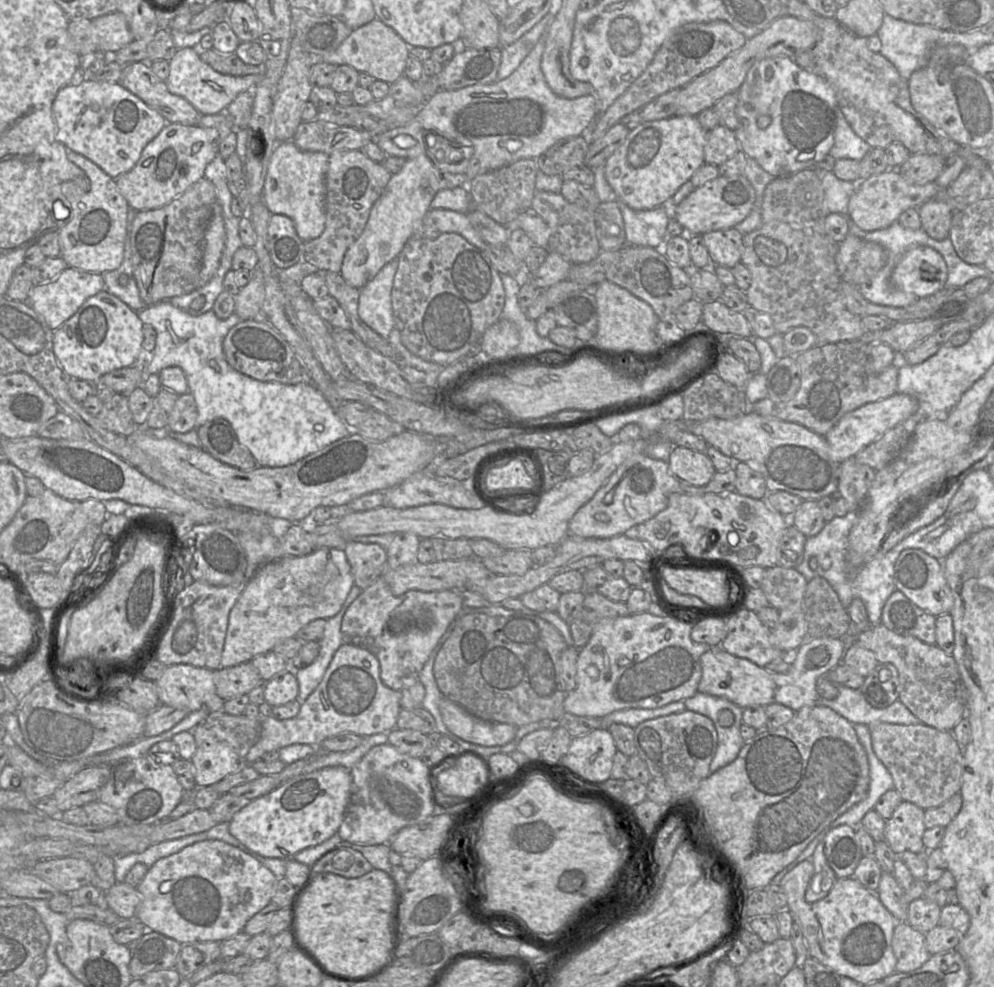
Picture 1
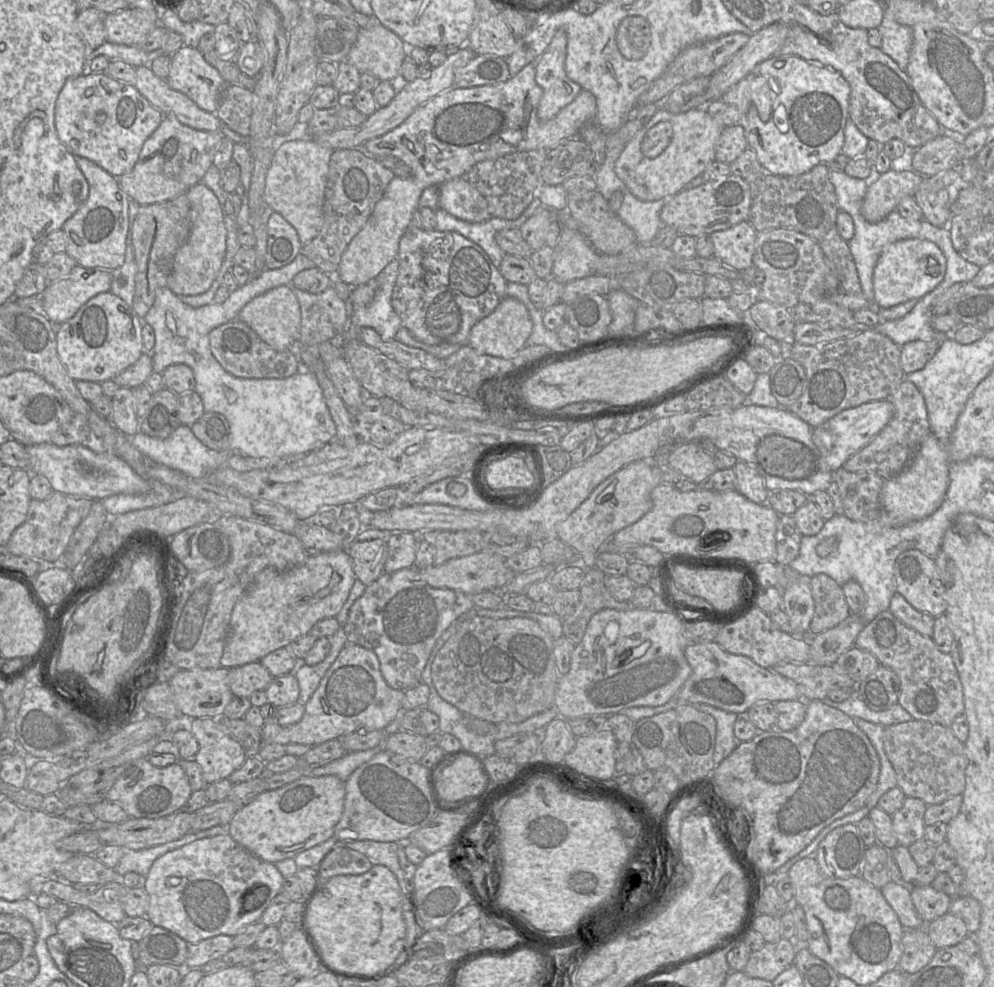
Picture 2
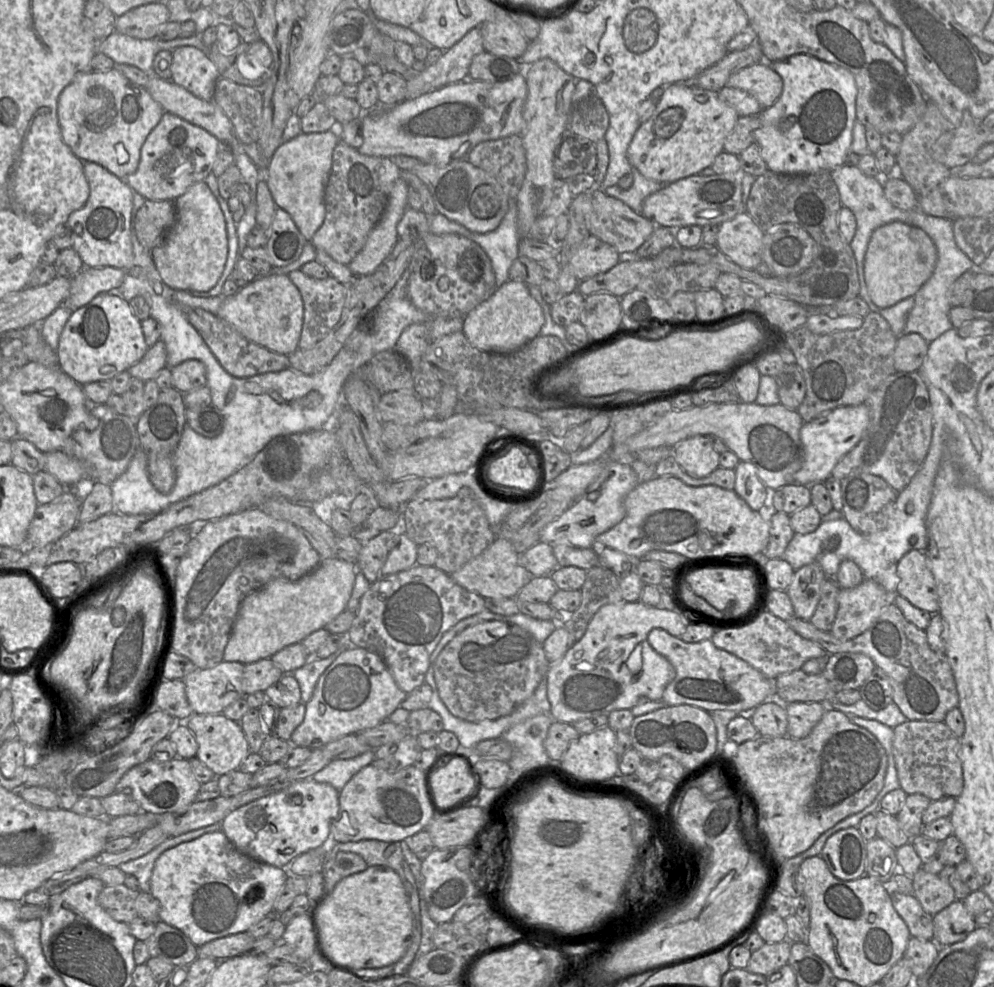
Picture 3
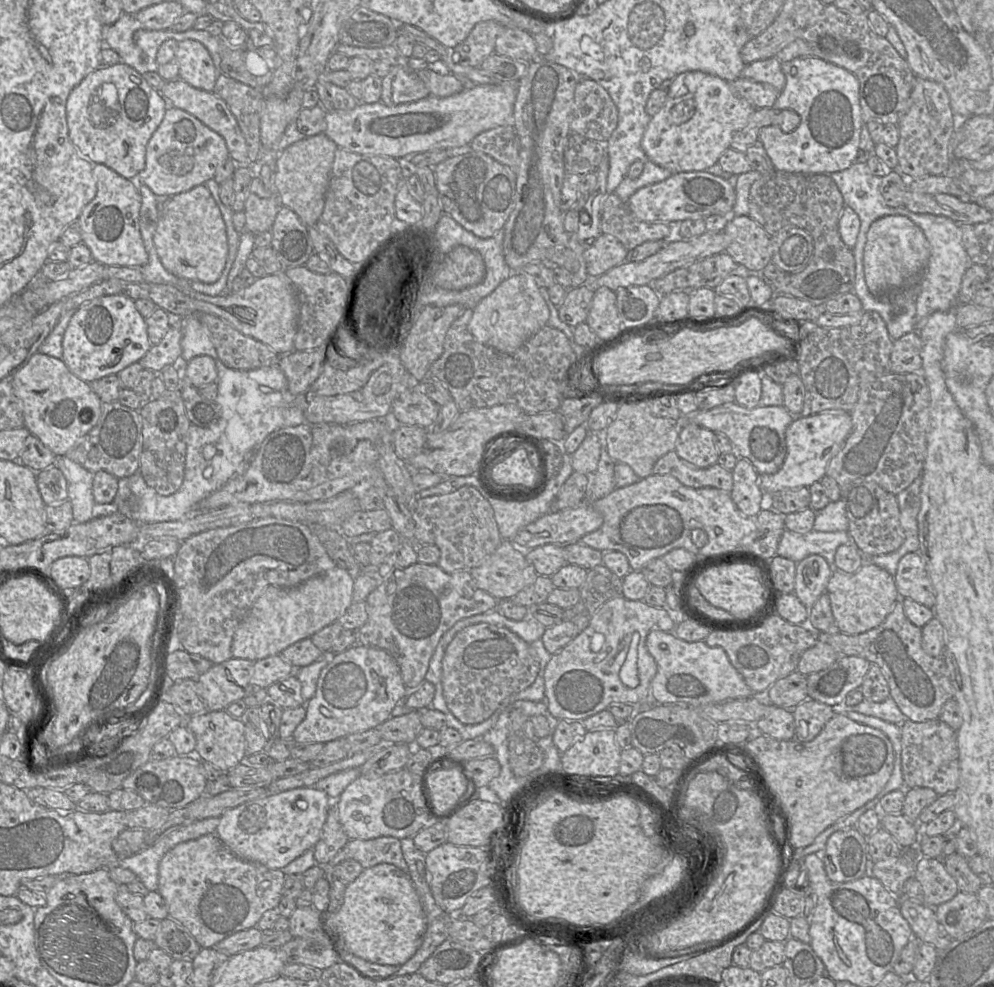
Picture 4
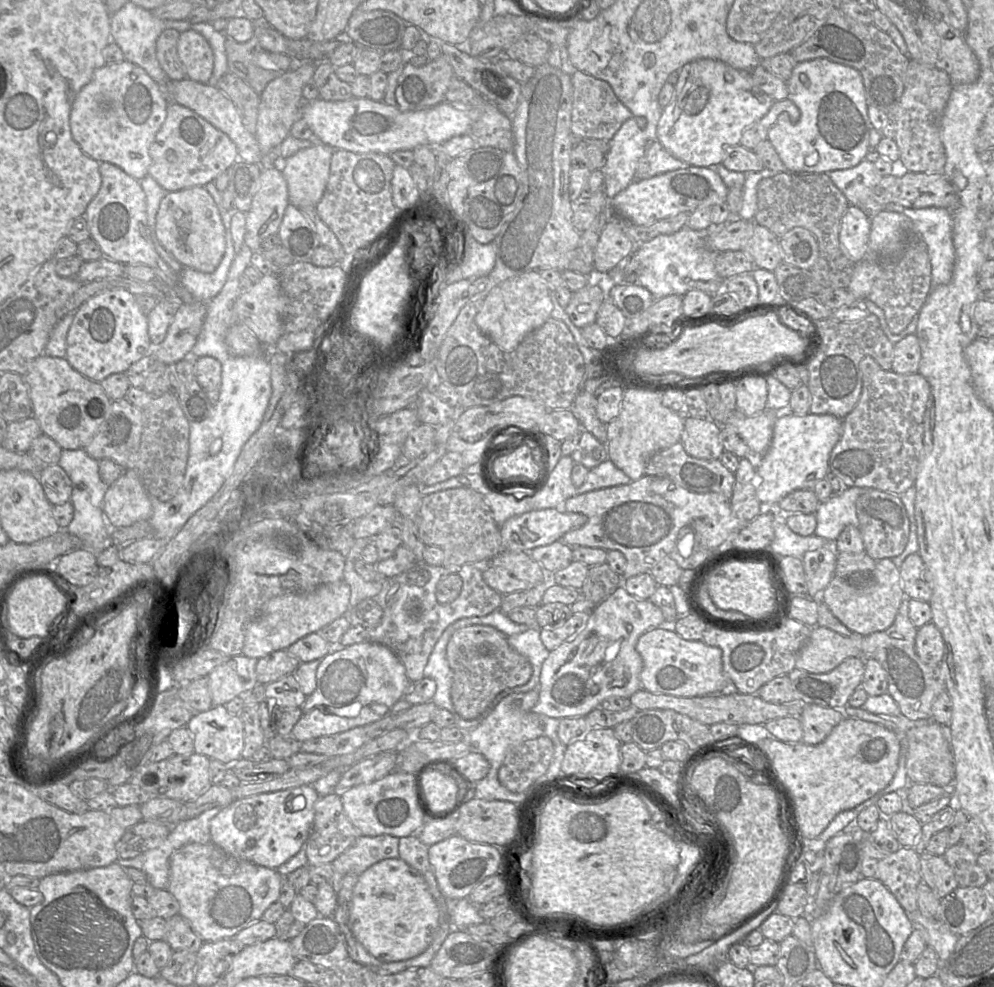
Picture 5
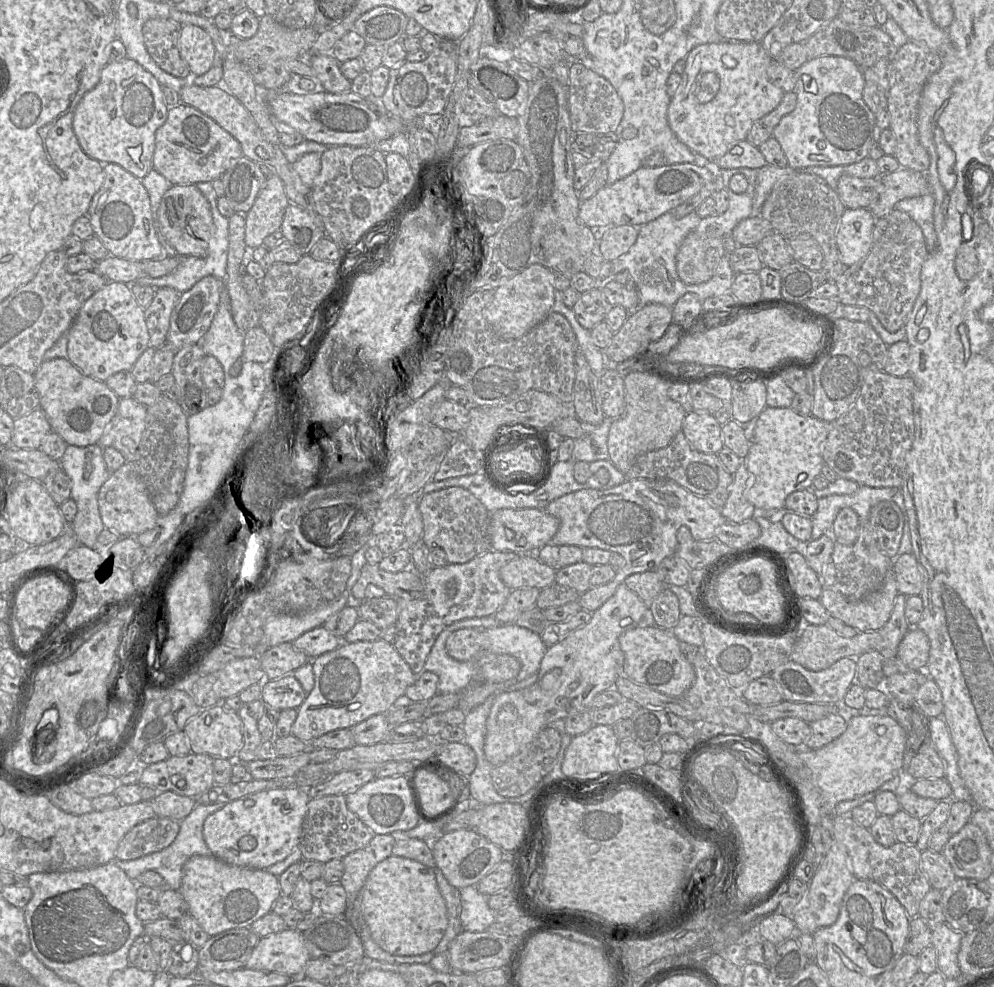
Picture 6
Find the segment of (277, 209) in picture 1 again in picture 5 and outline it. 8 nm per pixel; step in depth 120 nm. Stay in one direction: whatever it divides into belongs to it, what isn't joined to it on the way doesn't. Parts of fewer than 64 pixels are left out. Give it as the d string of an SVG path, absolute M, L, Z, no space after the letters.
M316 144L304 148L282 160L280 170L287 183L289 203L295 207L316 207L325 191L330 172L333 148L326 144Z

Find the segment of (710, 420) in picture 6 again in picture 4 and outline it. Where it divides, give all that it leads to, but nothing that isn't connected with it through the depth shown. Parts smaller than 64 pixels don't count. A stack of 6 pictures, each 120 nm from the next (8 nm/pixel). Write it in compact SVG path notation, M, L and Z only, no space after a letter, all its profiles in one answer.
M681 423L675 452L681 459L699 468L717 463L720 456L715 446L715 433L695 423Z

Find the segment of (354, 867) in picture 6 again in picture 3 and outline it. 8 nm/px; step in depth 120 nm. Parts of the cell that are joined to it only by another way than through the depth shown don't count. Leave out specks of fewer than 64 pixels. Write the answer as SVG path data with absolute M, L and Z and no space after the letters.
M330 840L326 844L326 858L334 857L338 852L354 852L360 855L368 866L387 866L399 875L413 915L413 933L410 945L398 963L403 963L405 969L410 968L421 941L420 899L417 882L404 858L400 842L381 840L336 842Z

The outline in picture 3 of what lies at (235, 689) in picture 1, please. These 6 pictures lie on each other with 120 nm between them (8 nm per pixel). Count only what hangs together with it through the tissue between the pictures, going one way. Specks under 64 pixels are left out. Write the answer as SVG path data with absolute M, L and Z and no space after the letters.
M270 658L245 664L243 670L245 696L256 691L265 691L276 683L283 674L284 672Z

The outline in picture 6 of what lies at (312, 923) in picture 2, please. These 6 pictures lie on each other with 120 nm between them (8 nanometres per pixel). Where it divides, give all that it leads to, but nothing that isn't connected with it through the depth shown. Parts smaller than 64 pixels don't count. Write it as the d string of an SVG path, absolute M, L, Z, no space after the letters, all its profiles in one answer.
M391 855L370 871L361 889L361 907L372 939L393 955L433 951L448 925L447 907L433 869L405 857Z

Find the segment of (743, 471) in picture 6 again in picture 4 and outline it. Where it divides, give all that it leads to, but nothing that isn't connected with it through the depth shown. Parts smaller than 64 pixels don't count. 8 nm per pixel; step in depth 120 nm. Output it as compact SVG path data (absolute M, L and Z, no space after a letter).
M745 458L738 459L732 475L733 487L730 496L734 504L744 516L755 518L761 511L763 495L760 475L753 464Z

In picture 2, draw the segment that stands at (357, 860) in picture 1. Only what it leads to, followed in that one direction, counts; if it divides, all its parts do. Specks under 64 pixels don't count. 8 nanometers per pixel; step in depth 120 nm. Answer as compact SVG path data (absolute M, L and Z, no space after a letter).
M337 848L328 852L317 867L317 893L333 876L358 875L367 872L373 865L362 853L350 848Z

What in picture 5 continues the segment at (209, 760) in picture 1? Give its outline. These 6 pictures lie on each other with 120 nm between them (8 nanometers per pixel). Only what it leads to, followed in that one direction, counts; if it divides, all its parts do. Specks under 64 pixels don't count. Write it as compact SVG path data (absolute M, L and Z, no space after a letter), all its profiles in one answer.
M225 705L195 712L186 727L193 736L194 752L226 765L241 758L244 724L239 715L230 713Z

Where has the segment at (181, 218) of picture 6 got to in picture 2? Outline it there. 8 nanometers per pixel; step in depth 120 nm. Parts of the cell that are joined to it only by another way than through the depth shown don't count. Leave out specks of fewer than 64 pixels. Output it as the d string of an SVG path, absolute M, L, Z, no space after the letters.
M203 182L190 187L186 195L190 202L191 231L188 240L174 257L172 271L167 280L167 287L178 296L193 296L208 291L217 277L226 255L226 228L218 198Z

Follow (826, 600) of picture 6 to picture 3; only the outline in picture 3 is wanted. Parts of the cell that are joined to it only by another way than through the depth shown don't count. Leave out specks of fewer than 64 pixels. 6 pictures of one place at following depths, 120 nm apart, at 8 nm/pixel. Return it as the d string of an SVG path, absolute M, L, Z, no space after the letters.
M864 579L854 588L841 588L838 594L838 609L830 633L840 640L859 636L892 602L892 596L871 579Z

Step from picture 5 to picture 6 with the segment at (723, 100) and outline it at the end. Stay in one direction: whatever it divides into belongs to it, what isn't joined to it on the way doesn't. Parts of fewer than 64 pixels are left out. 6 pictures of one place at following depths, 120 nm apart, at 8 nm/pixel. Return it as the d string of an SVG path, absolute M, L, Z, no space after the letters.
M723 40L693 48L686 56L679 89L671 98L667 111L668 124L677 138L709 161L723 156L738 141L745 140L752 125L774 110L785 93L768 77L767 68L771 60L761 42Z

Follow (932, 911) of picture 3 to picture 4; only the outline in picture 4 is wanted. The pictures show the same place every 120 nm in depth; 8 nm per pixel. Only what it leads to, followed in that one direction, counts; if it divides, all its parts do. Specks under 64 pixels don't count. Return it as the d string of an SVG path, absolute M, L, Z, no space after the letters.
M918 857L914 877L923 889L924 904L930 907L951 900L959 892L955 879L947 872L940 858Z

